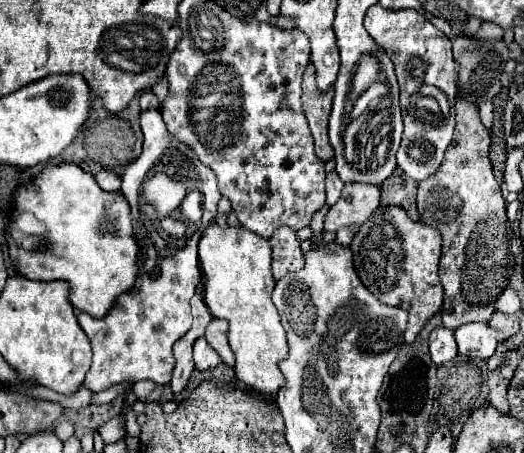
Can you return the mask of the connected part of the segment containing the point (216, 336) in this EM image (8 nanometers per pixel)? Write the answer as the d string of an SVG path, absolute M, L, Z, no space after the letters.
M212 319L210 325L206 327L206 341L210 341L210 345L214 345L214 351L222 357L222 361L226 365L234 365L234 353L228 345L228 325L222 319Z

